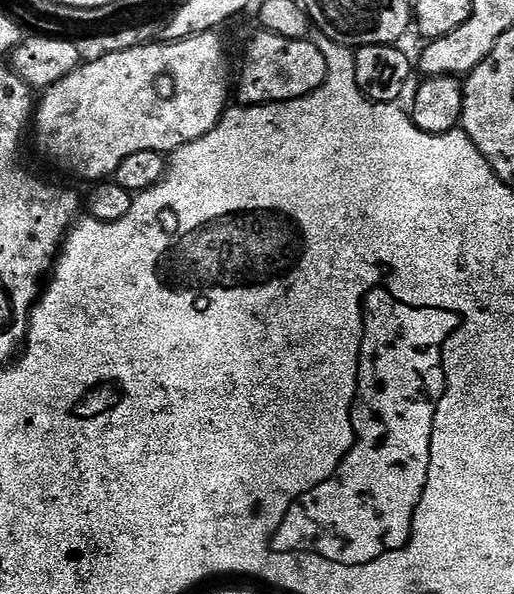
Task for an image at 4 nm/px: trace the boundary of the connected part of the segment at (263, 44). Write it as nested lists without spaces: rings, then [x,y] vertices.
[[[259,31],[259,34],[247,45],[243,53],[243,74],[239,77],[239,101],[240,106],[249,105],[276,105],[279,101],[296,101],[302,97],[308,97],[313,91],[317,91],[325,83],[329,57],[311,42],[311,39],[287,39],[277,33]]]

